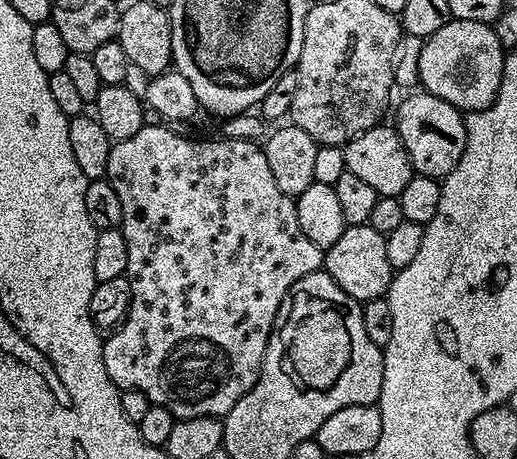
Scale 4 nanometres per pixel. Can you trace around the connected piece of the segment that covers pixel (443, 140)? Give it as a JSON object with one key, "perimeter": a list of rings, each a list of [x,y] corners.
{"perimeter":[[[408,92],[396,110],[394,128],[406,148],[415,173],[443,180],[462,160],[466,148],[465,115],[454,104],[427,92]]]}

